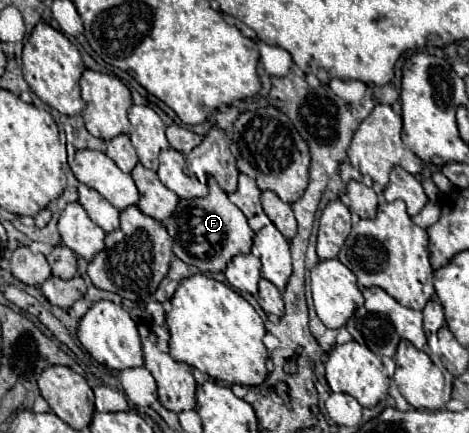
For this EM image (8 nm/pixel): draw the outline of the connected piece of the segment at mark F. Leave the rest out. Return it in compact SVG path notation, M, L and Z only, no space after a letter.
M209 180L209 194L195 200L179 200L175 212L163 222L173 238L173 254L201 272L225 272L227 264L237 254L249 254L253 246L253 230L245 214L227 198L215 180Z

